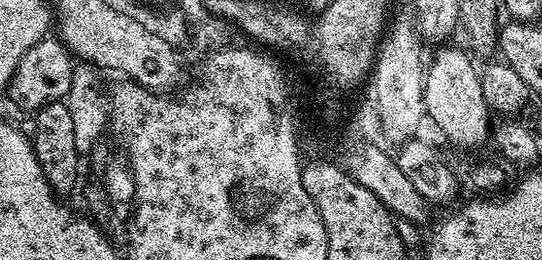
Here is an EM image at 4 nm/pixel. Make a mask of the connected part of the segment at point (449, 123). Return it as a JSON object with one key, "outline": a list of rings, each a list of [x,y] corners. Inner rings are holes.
{"outline":[[[440,47],[436,54],[426,65],[424,74],[424,103],[427,120],[433,121],[434,124],[440,125],[440,129],[460,148],[460,151],[476,151],[484,140],[486,142],[490,137],[490,108],[486,103],[486,99],[482,95],[482,83],[477,66],[472,66],[473,58],[467,52],[463,53],[460,49],[444,49],[448,47]]]}

